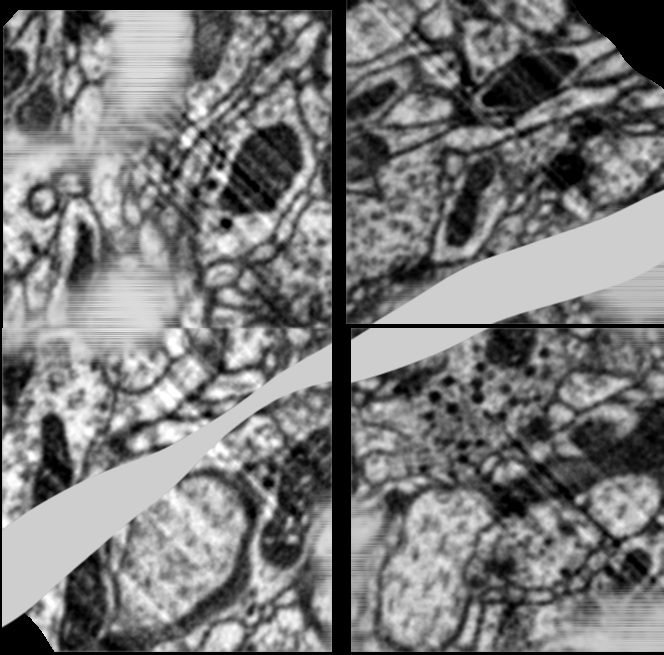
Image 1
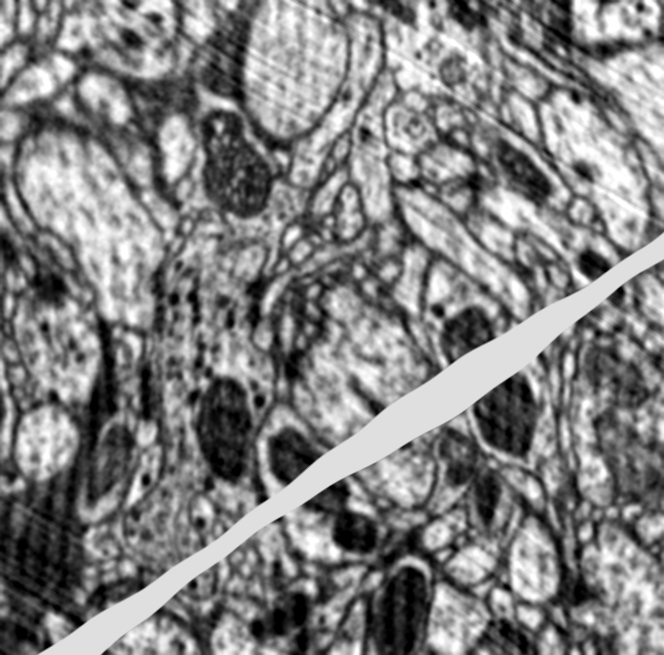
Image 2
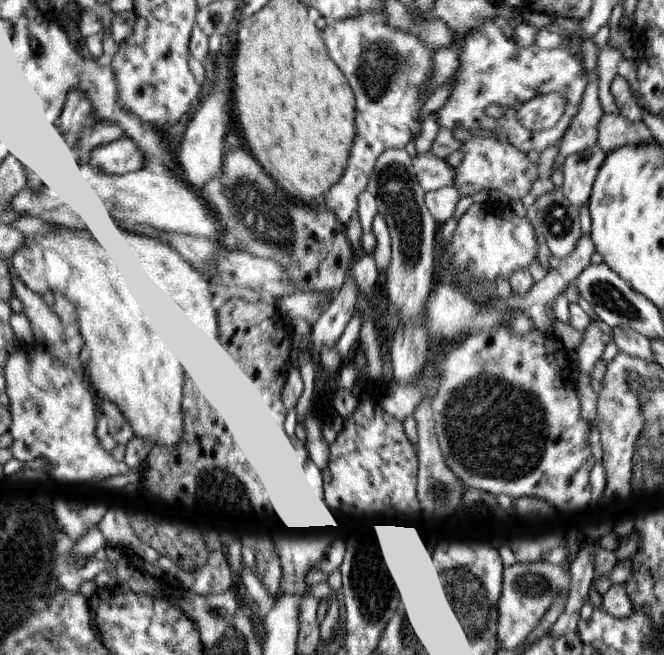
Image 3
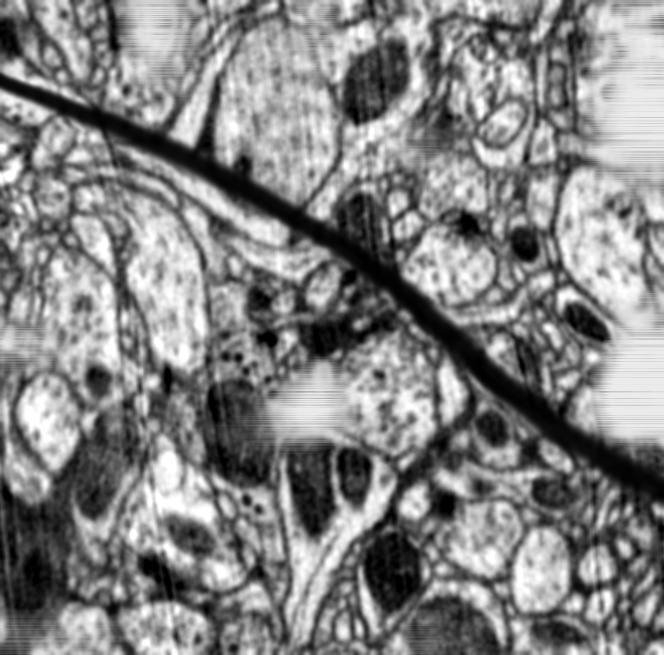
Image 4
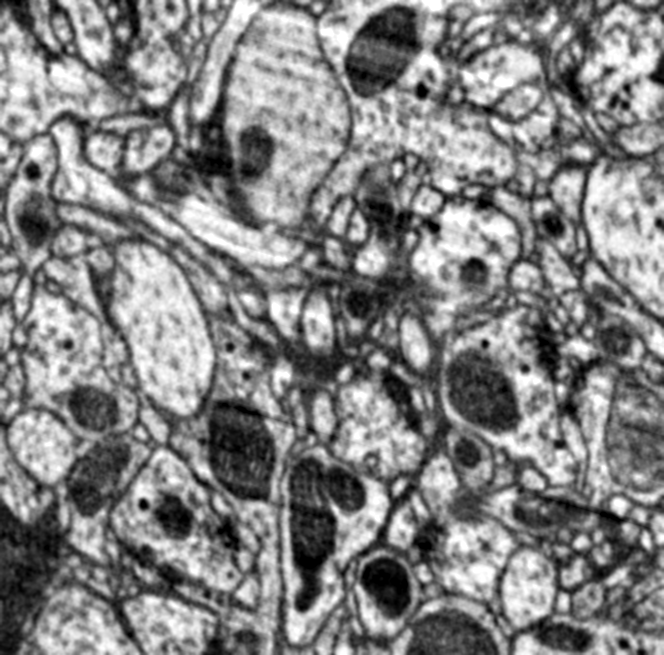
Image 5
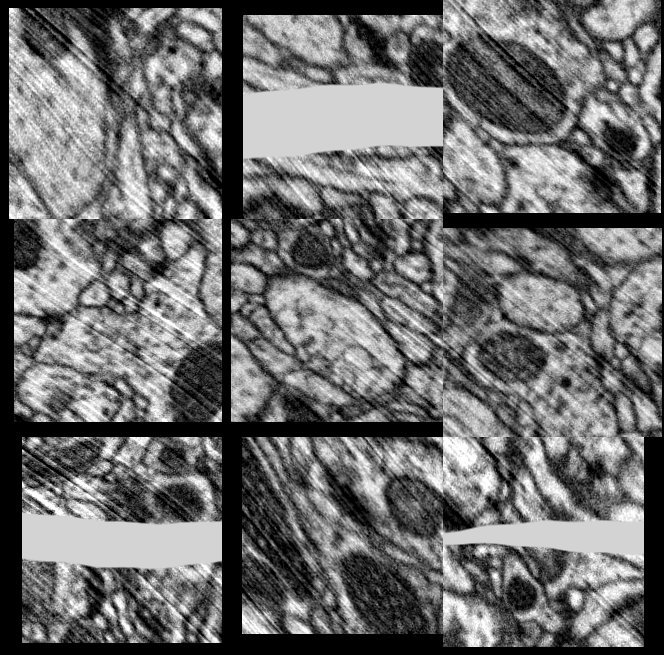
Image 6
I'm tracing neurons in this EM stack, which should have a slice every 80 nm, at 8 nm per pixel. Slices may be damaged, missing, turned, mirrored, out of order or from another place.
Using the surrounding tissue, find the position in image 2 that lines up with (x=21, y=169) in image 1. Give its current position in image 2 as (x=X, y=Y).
(x=625, y=178)

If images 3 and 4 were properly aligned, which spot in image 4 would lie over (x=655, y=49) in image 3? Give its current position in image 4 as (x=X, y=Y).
(x=596, y=52)

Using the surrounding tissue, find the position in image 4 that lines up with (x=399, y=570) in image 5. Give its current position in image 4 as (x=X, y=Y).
(x=403, y=547)

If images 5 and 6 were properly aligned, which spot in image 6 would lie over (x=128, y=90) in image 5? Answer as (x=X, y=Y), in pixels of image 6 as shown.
(x=195, y=27)

